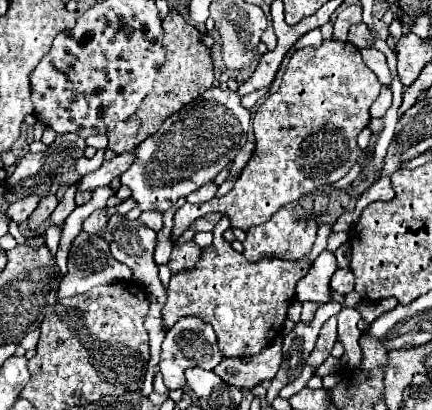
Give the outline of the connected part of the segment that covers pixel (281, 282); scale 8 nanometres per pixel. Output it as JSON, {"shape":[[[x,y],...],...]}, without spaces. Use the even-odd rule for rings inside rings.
{"shape":[[[222,217],[214,227],[214,241],[210,247],[202,249],[198,265],[194,265],[194,269],[186,269],[186,273],[172,275],[168,283],[168,301],[162,309],[164,327],[170,329],[184,315],[196,315],[214,327],[218,349],[222,349],[222,355],[258,355],[280,333],[280,327],[288,315],[288,307],[294,301],[296,283],[308,273],[314,259],[326,249],[330,227],[332,225],[320,225],[314,249],[310,249],[310,253],[302,257],[302,261],[282,261],[266,257],[250,263],[224,239],[222,233],[230,229],[230,221],[228,217]]]}

